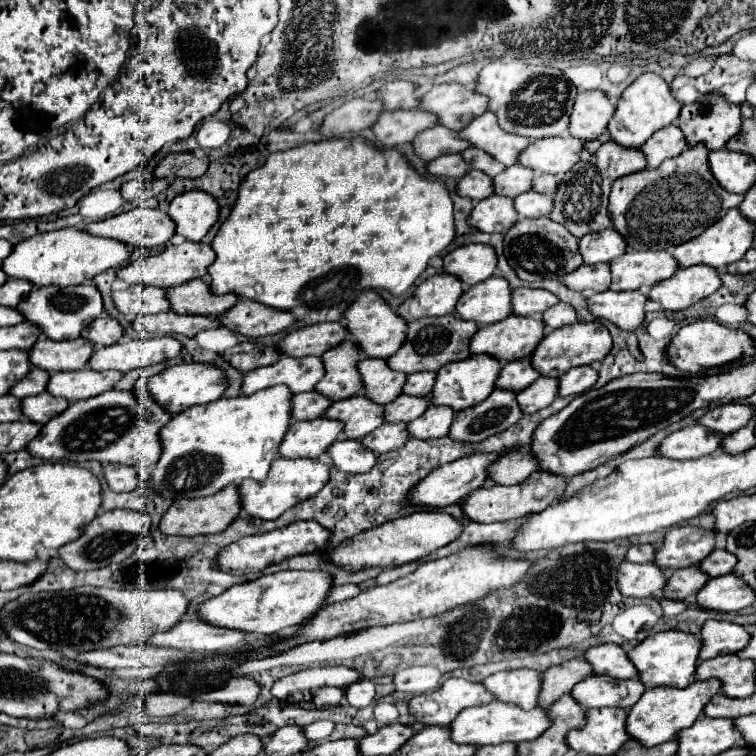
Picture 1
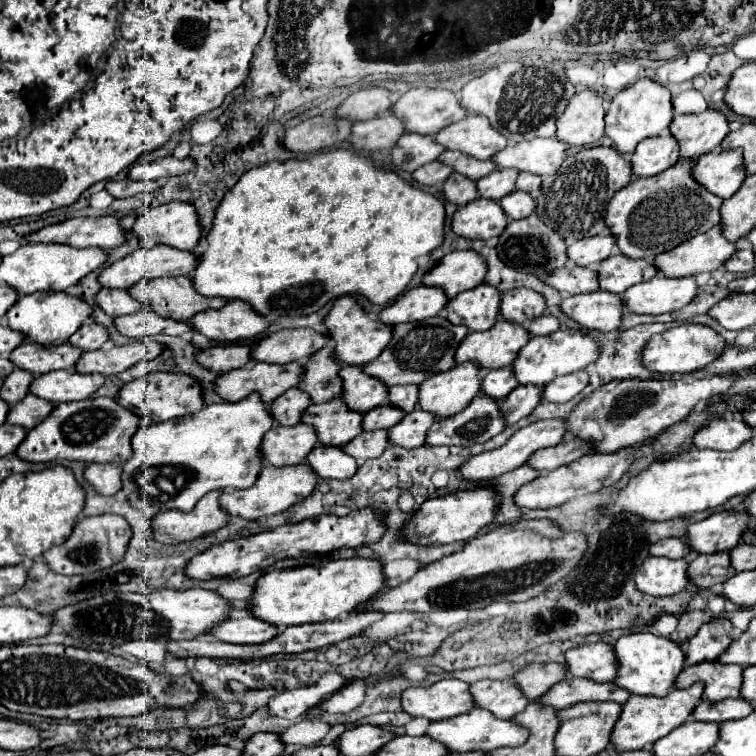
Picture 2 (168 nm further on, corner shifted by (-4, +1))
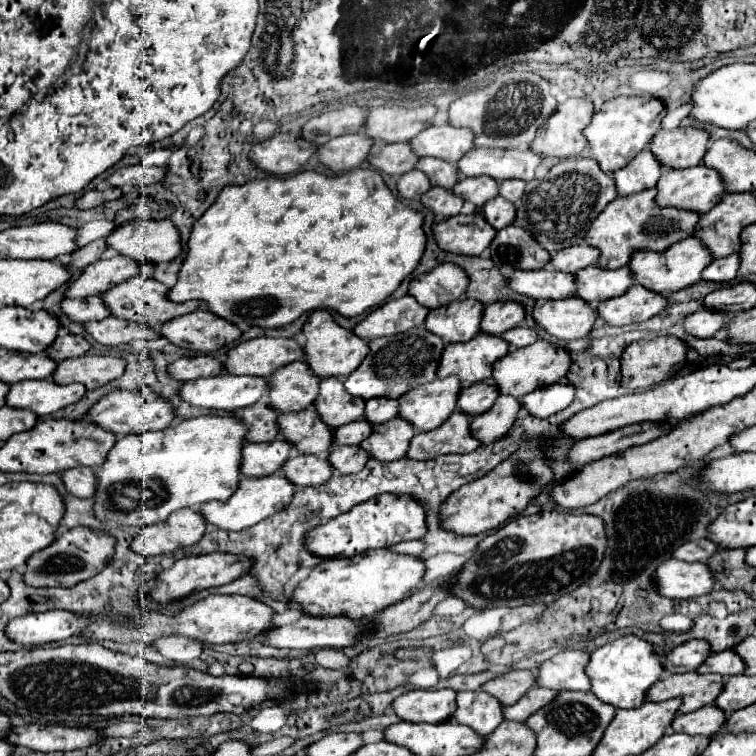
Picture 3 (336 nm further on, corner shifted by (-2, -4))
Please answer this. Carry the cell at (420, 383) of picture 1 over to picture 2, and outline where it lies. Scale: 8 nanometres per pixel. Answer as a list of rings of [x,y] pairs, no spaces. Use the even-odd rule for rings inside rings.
[[[396,385],[390,387],[388,393],[388,401],[392,401],[392,405],[402,407],[404,411],[412,411],[418,403],[418,387],[420,385]]]

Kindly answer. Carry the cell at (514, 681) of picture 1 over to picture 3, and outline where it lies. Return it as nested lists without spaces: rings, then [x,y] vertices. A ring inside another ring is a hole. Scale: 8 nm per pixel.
[[[482,690],[458,692],[456,694],[456,712],[452,718],[458,724],[470,726],[476,734],[488,736],[502,722],[502,706],[494,696],[486,696]]]

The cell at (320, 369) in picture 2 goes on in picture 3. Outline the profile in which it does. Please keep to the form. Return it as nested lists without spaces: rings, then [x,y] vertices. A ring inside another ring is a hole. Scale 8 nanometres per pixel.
[[[306,362],[282,366],[272,376],[268,376],[268,386],[268,406],[280,414],[306,410],[318,394],[318,378],[308,372]]]

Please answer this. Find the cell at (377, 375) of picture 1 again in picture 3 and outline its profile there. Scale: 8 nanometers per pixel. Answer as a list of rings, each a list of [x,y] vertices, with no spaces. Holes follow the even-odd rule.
[[[324,378],[320,382],[320,392],[314,400],[314,410],[322,418],[322,422],[330,428],[344,426],[348,422],[362,418],[362,400],[354,400],[354,396],[346,396],[342,392],[342,382],[336,378]]]

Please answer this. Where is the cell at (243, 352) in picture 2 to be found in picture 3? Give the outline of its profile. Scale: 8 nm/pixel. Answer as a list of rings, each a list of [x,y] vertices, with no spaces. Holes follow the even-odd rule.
[[[192,356],[192,358],[178,358],[178,360],[170,362],[166,372],[176,380],[186,382],[186,380],[202,378],[202,376],[220,374],[222,372],[222,364],[216,362],[210,356]]]

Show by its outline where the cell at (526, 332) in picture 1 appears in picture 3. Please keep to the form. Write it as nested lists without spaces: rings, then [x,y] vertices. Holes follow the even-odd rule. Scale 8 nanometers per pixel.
[[[480,332],[468,342],[446,344],[438,364],[438,378],[458,376],[460,382],[488,382],[490,364],[506,356],[508,344],[498,336],[486,336]]]

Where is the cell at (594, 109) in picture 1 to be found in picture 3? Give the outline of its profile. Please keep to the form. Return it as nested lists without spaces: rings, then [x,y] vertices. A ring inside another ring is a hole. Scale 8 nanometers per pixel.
[[[568,98],[558,104],[554,114],[544,122],[544,128],[536,132],[530,150],[540,156],[574,158],[586,148],[582,128],[590,124],[594,106],[586,98]]]

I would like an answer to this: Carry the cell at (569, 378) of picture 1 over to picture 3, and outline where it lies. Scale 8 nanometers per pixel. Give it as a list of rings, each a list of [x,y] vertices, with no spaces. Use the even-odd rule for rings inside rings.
[[[550,384],[546,388],[538,388],[520,398],[524,410],[536,418],[550,418],[552,414],[564,410],[574,400],[572,384]]]

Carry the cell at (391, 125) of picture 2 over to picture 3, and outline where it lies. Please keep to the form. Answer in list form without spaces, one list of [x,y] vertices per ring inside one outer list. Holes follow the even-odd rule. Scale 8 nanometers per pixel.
[[[346,134],[346,136],[338,136],[334,140],[328,140],[326,144],[318,146],[316,156],[318,162],[324,164],[328,170],[332,172],[348,172],[358,168],[366,156],[368,156],[368,148],[374,144],[374,140],[362,136],[362,134]]]

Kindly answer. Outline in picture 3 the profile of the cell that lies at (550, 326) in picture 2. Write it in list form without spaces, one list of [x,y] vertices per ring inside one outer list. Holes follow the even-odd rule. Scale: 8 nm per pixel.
[[[516,326],[516,328],[508,330],[508,332],[504,332],[502,338],[514,348],[524,348],[524,346],[534,344],[538,340],[538,334],[534,330],[530,330],[530,328],[526,328],[526,326]]]

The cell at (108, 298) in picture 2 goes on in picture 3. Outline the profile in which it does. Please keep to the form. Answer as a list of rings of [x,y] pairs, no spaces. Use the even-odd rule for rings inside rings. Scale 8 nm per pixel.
[[[88,296],[88,298],[78,298],[78,300],[62,300],[60,310],[72,320],[72,322],[88,322],[88,320],[102,320],[110,316],[106,312],[106,304],[102,304],[102,298],[98,296]]]

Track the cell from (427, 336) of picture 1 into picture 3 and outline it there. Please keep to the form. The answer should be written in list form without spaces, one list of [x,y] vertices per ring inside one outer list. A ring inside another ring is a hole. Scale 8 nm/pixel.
[[[416,326],[408,332],[376,338],[370,340],[370,352],[362,360],[362,364],[344,380],[344,390],[350,396],[370,400],[370,398],[398,398],[402,392],[430,382],[436,378],[438,360],[444,348],[444,342],[440,336],[434,336],[432,332],[426,332],[426,328]]]

